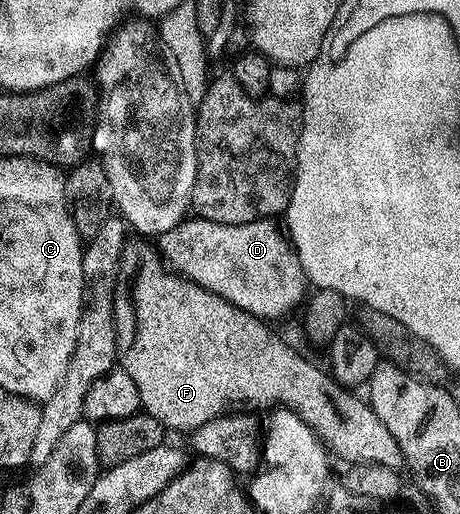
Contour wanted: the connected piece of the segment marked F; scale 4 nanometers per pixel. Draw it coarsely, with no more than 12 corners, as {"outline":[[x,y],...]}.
{"outline":[[123,255],[118,364],[193,434],[274,402],[347,465],[404,459],[265,319]]}

